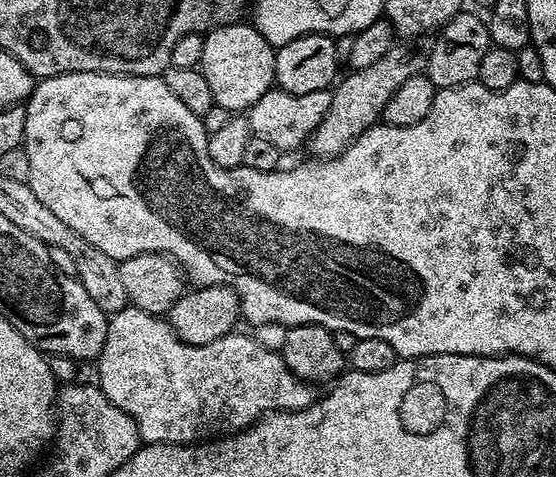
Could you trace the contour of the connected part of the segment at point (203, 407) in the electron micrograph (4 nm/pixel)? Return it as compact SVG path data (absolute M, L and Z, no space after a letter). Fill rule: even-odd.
M128 303L121 311L117 311L108 316L105 343L103 344L103 350L99 352L97 358L97 366L99 365L97 384L99 390L109 399L109 403L121 407L121 411L125 411L125 415L129 415L133 419L133 423L137 423L140 442L148 445L194 446L196 443L219 439L224 435L245 431L251 425L254 425L261 417L275 415L280 411L291 413L294 409L310 409L312 405L316 404L316 386L297 379L297 375L293 375L293 371L289 371L289 367L285 367L285 359L283 358L282 352L274 353L273 351L269 351L269 347L261 347L261 343L254 341L246 332L239 332L240 331L232 331L227 333L221 339L213 339L213 343L190 345L181 340L181 338L171 330L170 324L168 324L162 316L154 313L146 313L144 309L138 309L135 305Z

